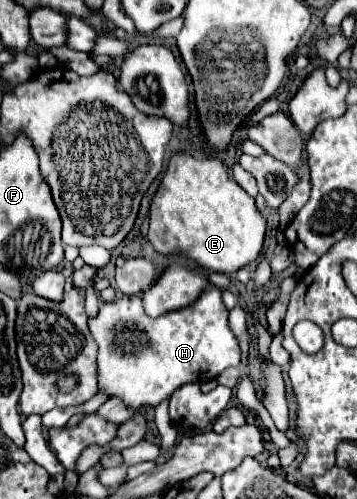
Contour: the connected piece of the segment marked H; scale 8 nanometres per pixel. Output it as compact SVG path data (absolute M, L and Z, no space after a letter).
M208 285L196 303L168 311L158 319L152 319L144 313L140 305L140 297L122 297L112 303L100 303L98 317L90 319L92 337L98 343L98 379L100 389L110 393L110 397L118 397L130 409L140 407L156 407L162 399L168 399L180 385L196 383L204 379L216 379L224 369L236 367L242 361L242 351L234 333L228 327L228 309L220 299L220 289Z

